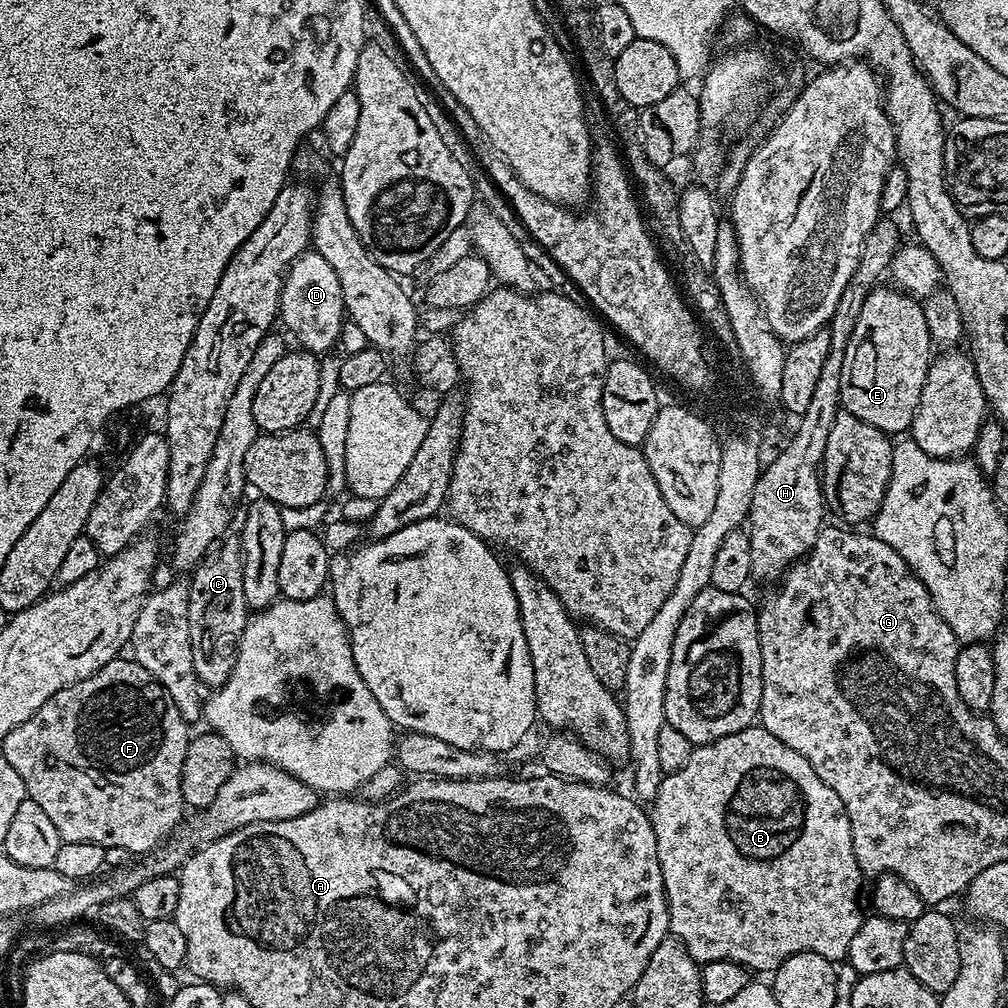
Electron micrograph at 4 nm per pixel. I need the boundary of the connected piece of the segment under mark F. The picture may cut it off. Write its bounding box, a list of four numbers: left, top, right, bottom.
[2,658,190,854]

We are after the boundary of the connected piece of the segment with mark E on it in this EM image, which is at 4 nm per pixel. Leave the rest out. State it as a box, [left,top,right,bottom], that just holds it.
[840,286,934,434]

